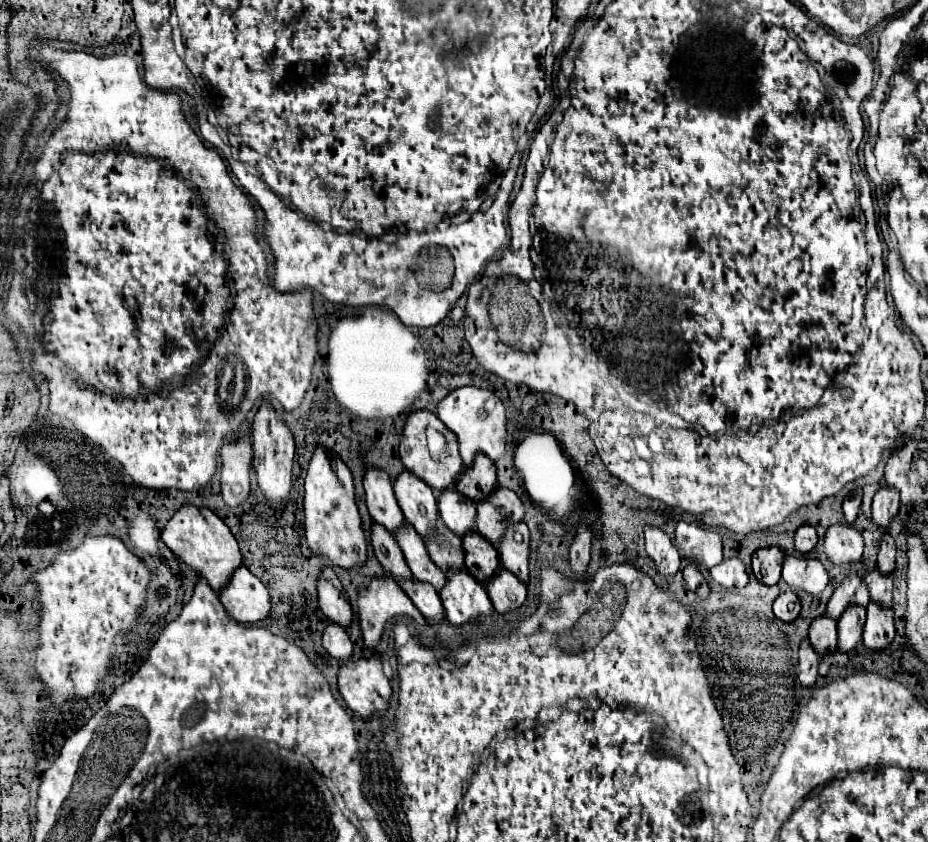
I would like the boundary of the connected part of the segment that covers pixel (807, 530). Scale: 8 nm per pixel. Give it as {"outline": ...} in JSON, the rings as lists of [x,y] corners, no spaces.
{"outline":[[[800,525],[798,527],[794,543],[796,543],[796,549],[800,553],[808,553],[816,545],[816,541],[818,541],[818,537],[816,537],[816,529],[812,525]]]}

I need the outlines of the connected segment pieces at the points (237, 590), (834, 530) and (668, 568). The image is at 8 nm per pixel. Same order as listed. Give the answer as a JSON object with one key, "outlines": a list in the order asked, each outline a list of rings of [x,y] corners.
{"outlines":[[[[244,565],[234,571],[230,583],[218,591],[224,609],[240,623],[256,623],[270,615],[270,595],[262,581],[254,577]]],[[[836,523],[824,535],[824,549],[836,565],[858,563],[864,551],[864,539],[850,523]]],[[[654,525],[644,527],[644,537],[646,551],[656,561],[656,571],[662,575],[674,575],[680,569],[680,555],[678,549],[672,545],[670,537]]]]}

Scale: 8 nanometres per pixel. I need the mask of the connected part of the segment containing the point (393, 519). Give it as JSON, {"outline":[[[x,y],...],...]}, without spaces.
{"outline":[[[370,467],[370,471],[366,471],[364,475],[364,491],[372,519],[382,523],[390,533],[394,533],[402,525],[404,515],[396,503],[392,481],[386,475],[386,471],[378,471],[376,467]]]}

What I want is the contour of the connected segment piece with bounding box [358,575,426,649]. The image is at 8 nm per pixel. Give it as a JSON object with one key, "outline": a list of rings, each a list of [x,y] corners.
{"outline":[[[390,575],[374,577],[358,591],[358,623],[364,643],[370,649],[378,645],[386,619],[394,615],[410,615],[416,623],[426,623],[410,597],[400,589],[398,583],[394,583],[394,579],[390,579]]]}

